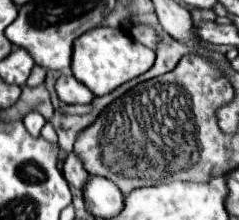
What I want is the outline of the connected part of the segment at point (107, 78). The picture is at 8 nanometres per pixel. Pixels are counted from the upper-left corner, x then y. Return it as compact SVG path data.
M94 27L86 33L82 33L74 41L72 51L72 75L82 81L94 95L106 95L120 87L122 83L146 73L154 65L156 53L148 47L142 47L138 41L134 41L126 31L112 29L112 27Z

